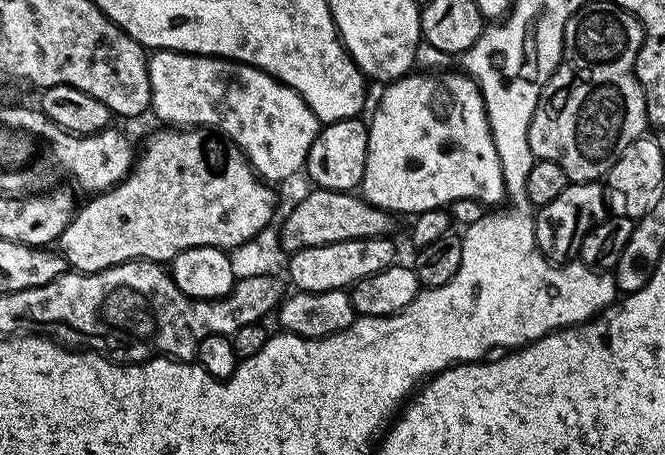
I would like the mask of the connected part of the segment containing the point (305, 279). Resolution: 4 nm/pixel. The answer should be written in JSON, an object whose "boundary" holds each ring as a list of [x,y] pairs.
{"boundary":[[[375,236],[361,240],[347,240],[326,246],[299,248],[291,253],[286,264],[287,279],[296,283],[295,287],[301,292],[325,292],[326,290],[348,290],[362,278],[370,274],[378,274],[382,270],[397,263],[396,248],[391,239]]]}

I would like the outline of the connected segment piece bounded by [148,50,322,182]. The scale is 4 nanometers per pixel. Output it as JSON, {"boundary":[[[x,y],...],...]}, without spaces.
{"boundary":[[[156,50],[148,57],[148,73],[152,91],[150,108],[153,113],[156,111],[161,125],[223,132],[248,155],[252,169],[260,178],[269,182],[281,182],[307,165],[310,146],[314,146],[314,138],[322,127],[320,120],[293,88],[276,80],[269,72],[237,60],[223,60],[220,56]]]}

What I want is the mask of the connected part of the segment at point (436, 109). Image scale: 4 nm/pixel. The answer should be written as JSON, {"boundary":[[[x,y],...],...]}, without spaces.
{"boundary":[[[463,71],[457,72],[420,72],[401,76],[400,79],[391,81],[387,85],[388,88],[380,96],[380,101],[376,104],[376,113],[373,114],[372,120],[368,124],[368,153],[366,154],[366,170],[364,171],[364,180],[360,183],[359,191],[365,200],[369,200],[374,206],[378,206],[382,210],[393,214],[399,212],[409,212],[415,214],[425,212],[426,210],[434,210],[441,206],[450,206],[456,200],[462,198],[474,198],[480,200],[485,206],[496,206],[501,203],[500,199],[505,199],[504,175],[502,174],[502,166],[498,158],[498,150],[494,146],[494,138],[490,130],[490,122],[486,114],[486,106],[484,99],[480,93],[480,88],[472,80],[471,76]]]}

